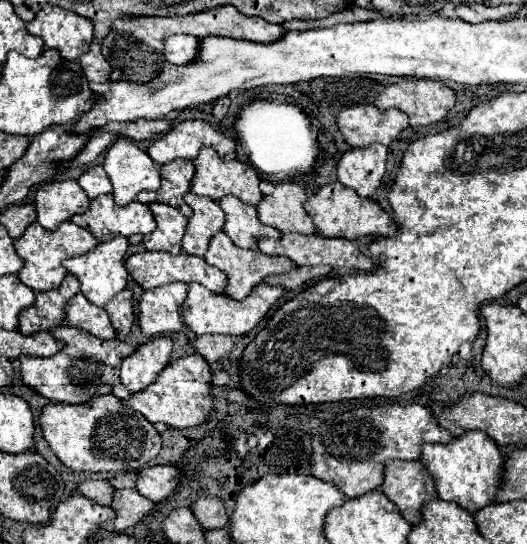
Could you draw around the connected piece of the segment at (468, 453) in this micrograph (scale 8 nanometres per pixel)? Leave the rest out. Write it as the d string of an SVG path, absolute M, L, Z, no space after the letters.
M468 430L462 436L452 438L452 442L448 444L422 444L420 462L430 472L438 498L456 502L468 512L476 512L494 502L504 456L486 434L482 434L480 430Z

